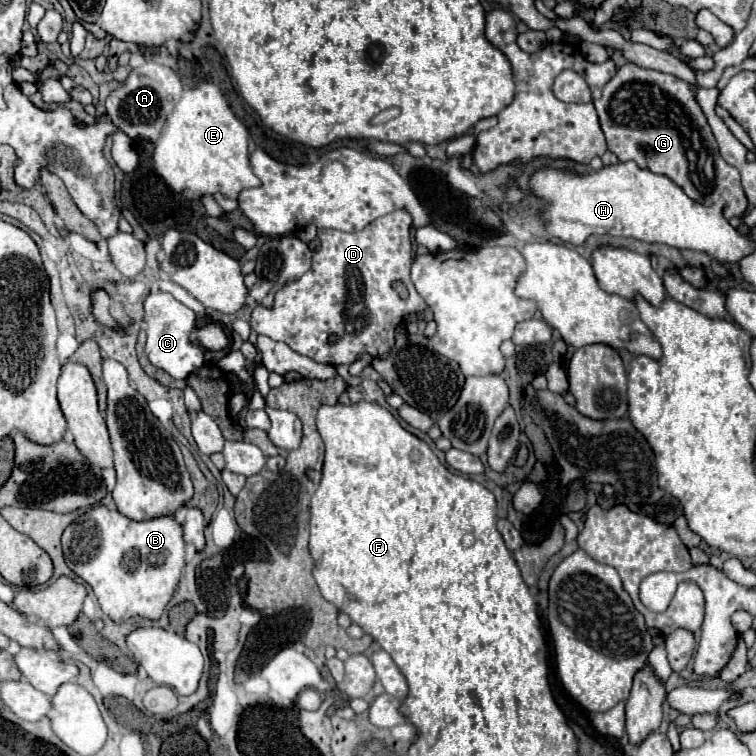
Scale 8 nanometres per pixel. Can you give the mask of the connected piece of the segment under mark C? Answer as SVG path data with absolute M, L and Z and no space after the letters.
M152 292L144 300L144 324L146 324L146 356L150 362L168 372L176 380L186 380L196 368L204 366L204 352L190 344L188 336L196 324L196 312L186 308L174 296L166 292Z

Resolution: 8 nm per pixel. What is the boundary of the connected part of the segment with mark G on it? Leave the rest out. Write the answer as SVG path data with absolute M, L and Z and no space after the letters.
M626 62L604 86L604 94L594 106L608 150L614 152L620 162L634 160L640 168L668 176L674 184L684 188L686 196L700 204L710 206L722 200L726 220L744 214L748 200L740 184L740 172L726 164L716 150L716 140L690 84L672 74Z

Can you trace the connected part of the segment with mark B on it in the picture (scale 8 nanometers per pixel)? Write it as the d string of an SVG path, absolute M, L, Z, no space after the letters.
M106 504L92 506L66 528L62 534L62 550L68 568L92 586L102 612L108 614L114 622L124 622L132 616L158 620L170 602L186 564L186 542L182 538L182 526L174 516L158 516L158 520L136 522L128 516L122 516L118 510L110 510Z

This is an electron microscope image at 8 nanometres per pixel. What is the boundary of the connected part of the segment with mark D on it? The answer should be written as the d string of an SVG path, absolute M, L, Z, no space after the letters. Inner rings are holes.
M394 210L352 234L318 230L320 250L314 252L312 268L276 292L272 310L254 308L250 320L252 330L288 344L294 352L320 364L352 364L362 354L386 358L394 346L396 328L404 318L426 310L426 302L410 282L410 266L414 262L410 228L410 214ZM396 280L408 288L406 300L400 300L392 288ZM330 334L340 336L334 346L328 344Z

